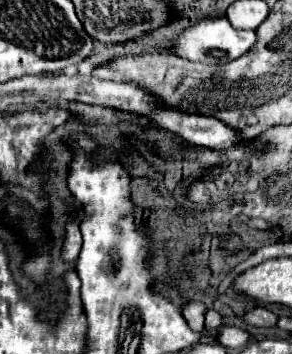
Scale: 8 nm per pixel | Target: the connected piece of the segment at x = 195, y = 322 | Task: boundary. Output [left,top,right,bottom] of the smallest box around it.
[182,300,208,332]

